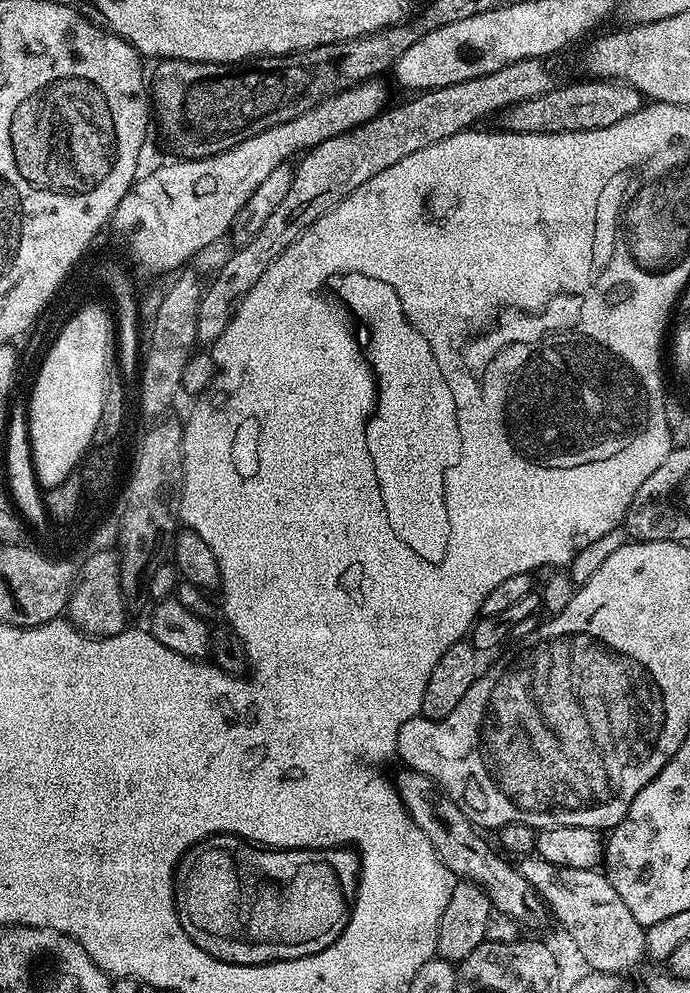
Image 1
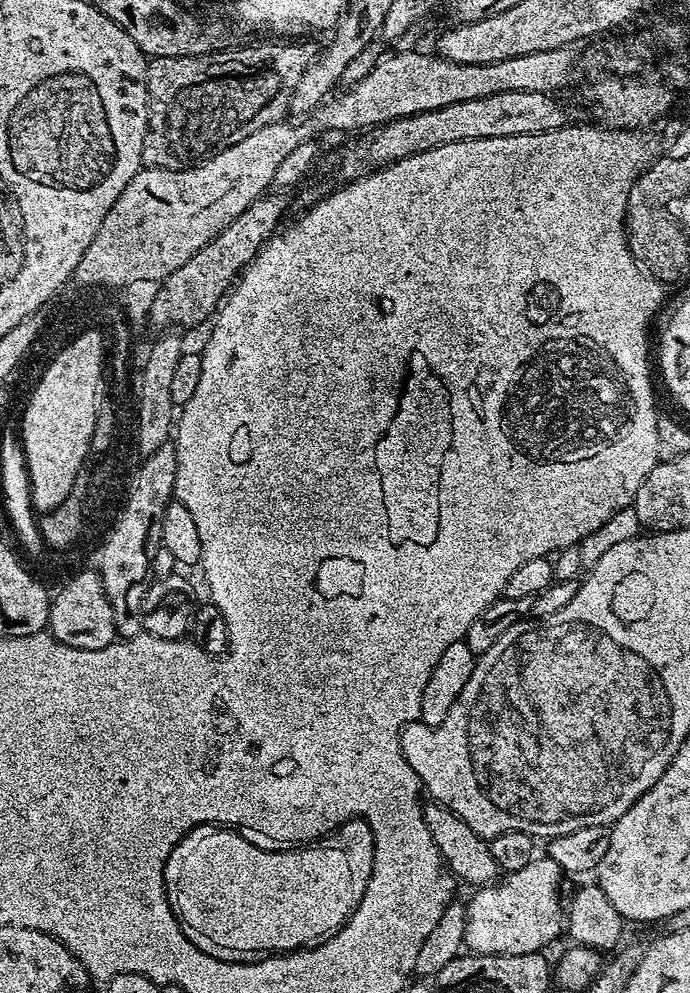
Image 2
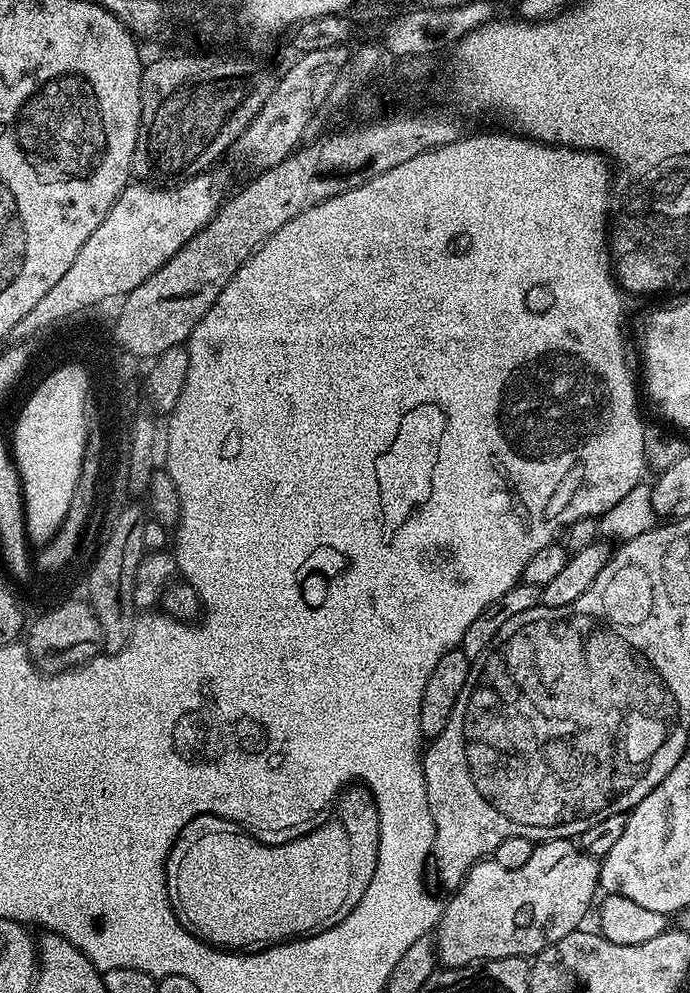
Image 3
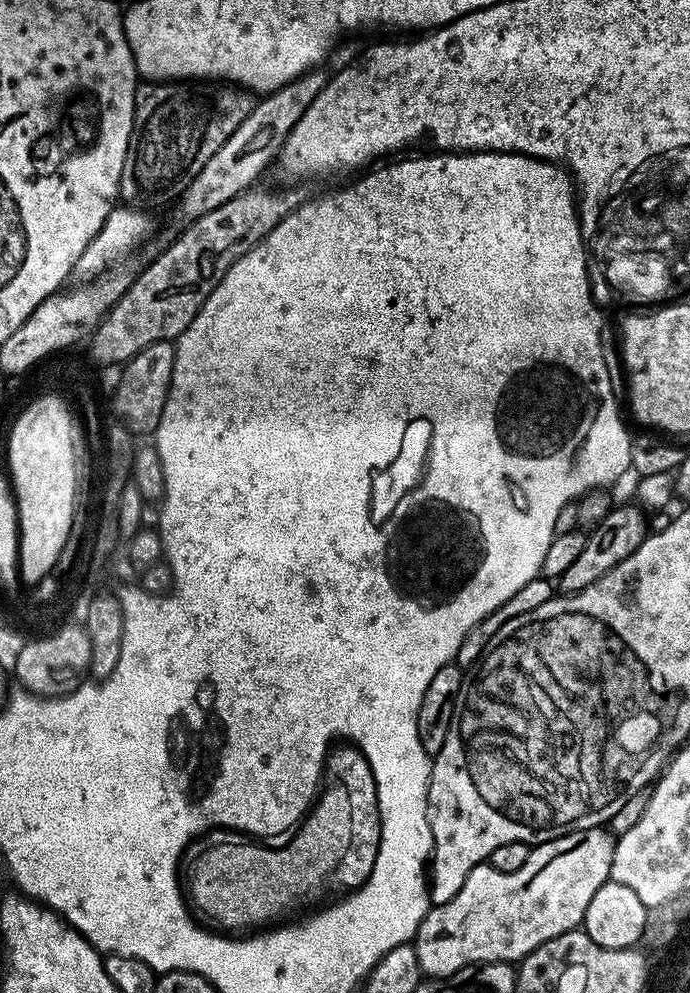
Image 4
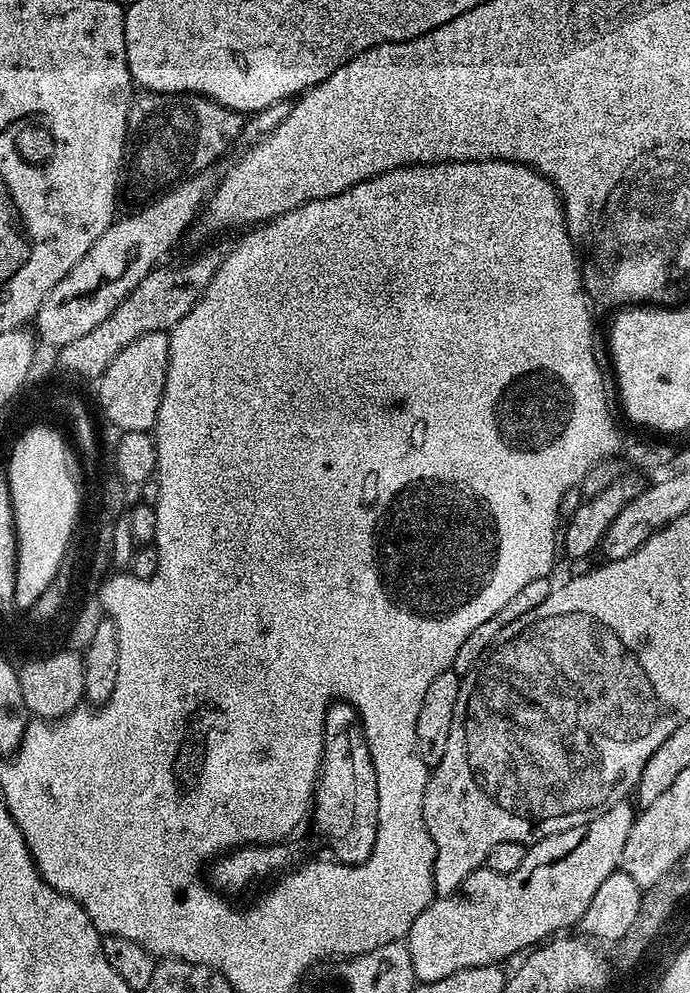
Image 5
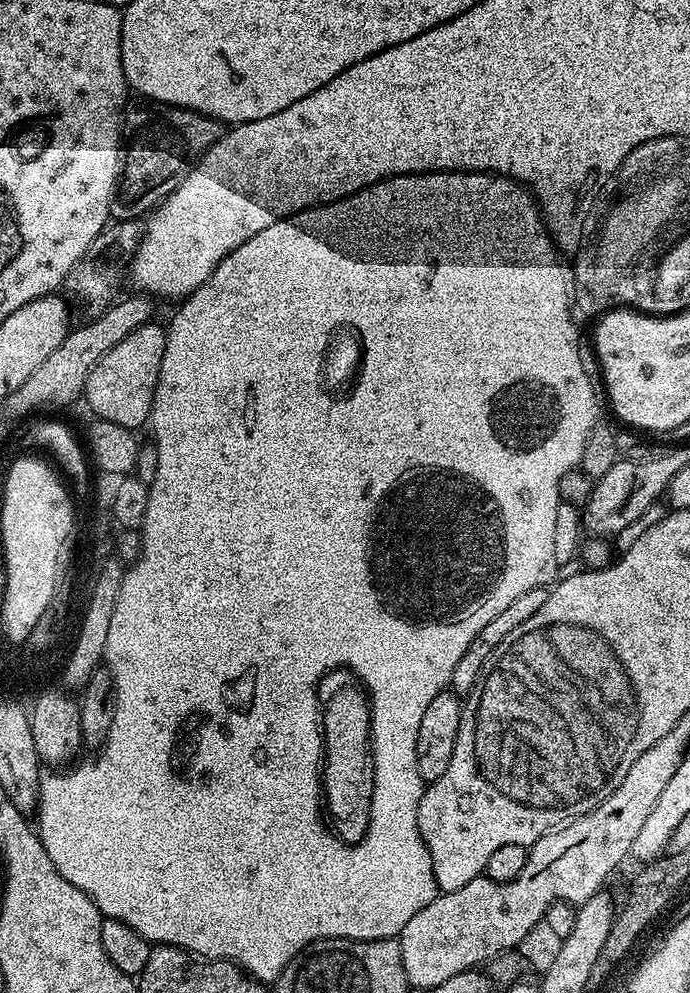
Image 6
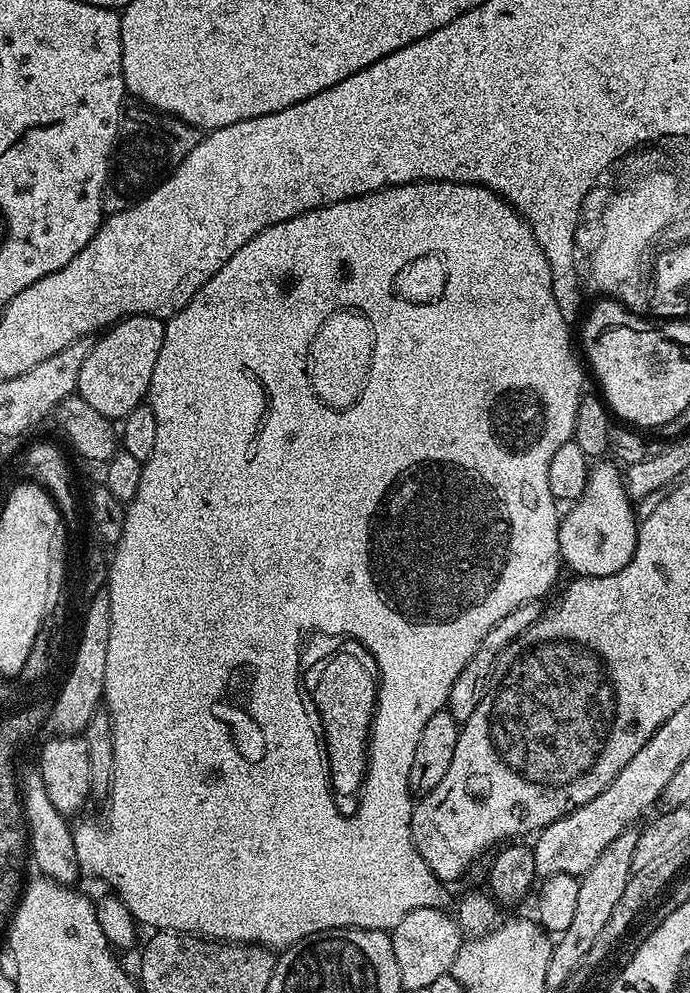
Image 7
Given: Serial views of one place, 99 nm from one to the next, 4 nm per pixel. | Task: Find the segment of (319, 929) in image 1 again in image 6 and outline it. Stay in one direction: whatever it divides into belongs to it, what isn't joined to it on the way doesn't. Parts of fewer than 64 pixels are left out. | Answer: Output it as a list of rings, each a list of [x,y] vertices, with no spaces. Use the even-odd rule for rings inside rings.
[[[351,662],[326,666],[322,671],[322,682],[332,682],[336,686],[330,688],[330,704],[326,712],[326,724],[332,724],[328,727],[332,737],[318,758],[317,813],[326,834],[343,845],[358,846],[371,831],[370,810],[375,809],[377,756],[375,745],[371,742],[375,727],[374,694]],[[337,732],[344,735],[341,740],[336,737]]]

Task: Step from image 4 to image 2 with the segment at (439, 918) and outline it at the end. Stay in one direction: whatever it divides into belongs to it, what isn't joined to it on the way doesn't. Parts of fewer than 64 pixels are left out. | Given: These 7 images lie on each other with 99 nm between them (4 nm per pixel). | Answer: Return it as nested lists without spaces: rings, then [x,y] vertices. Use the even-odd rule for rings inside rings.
[[[533,858],[522,870],[507,873],[499,882],[477,887],[472,901],[466,904],[464,948],[477,956],[543,953],[544,947],[554,943],[560,931],[562,934],[566,928],[566,904],[560,901],[560,877],[562,871],[555,861]]]

